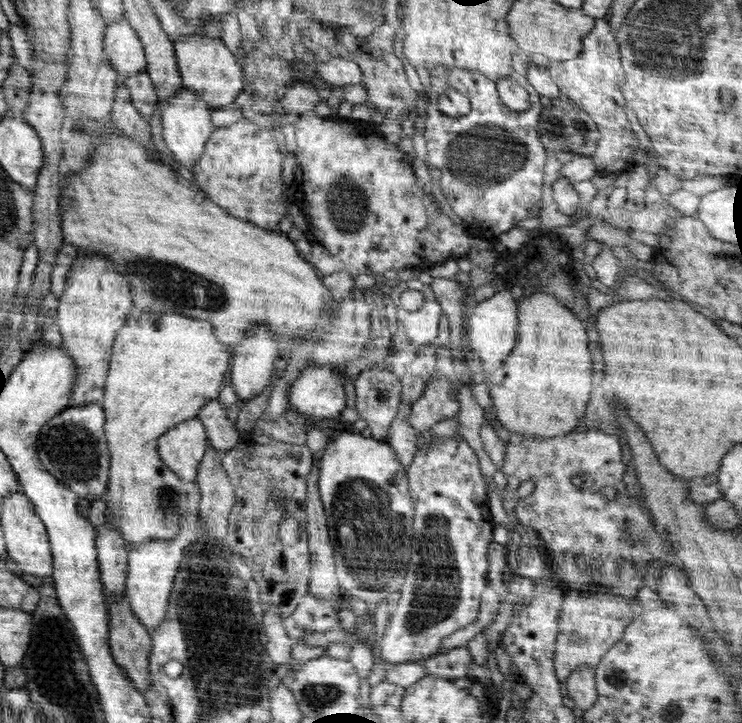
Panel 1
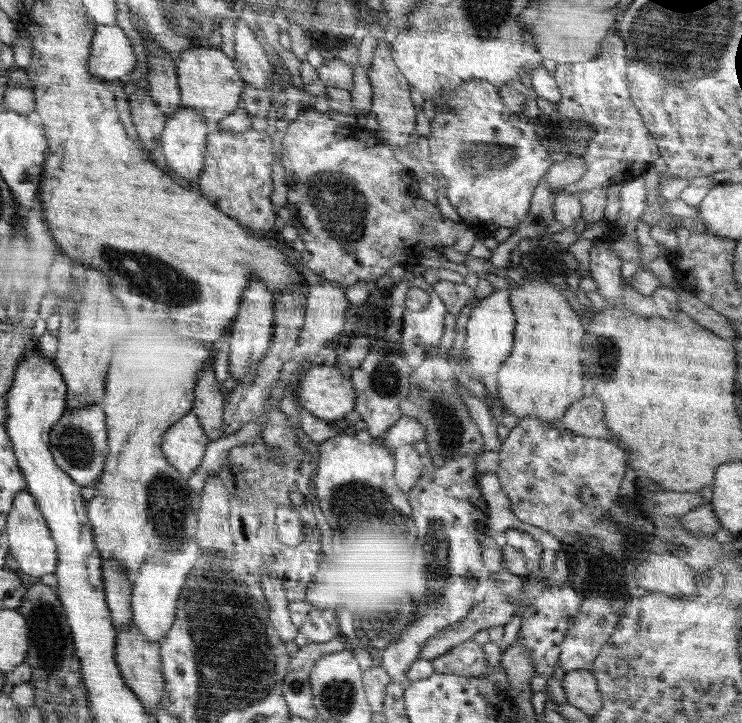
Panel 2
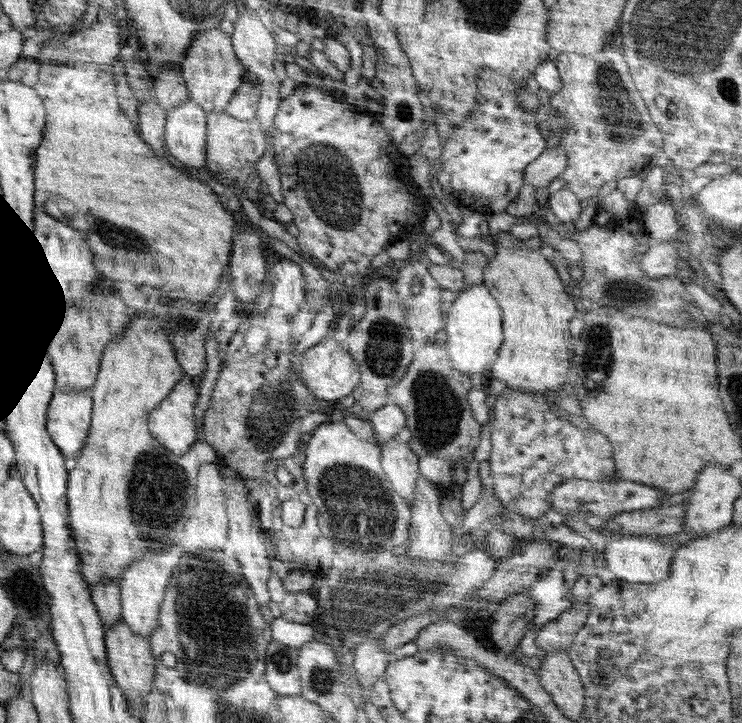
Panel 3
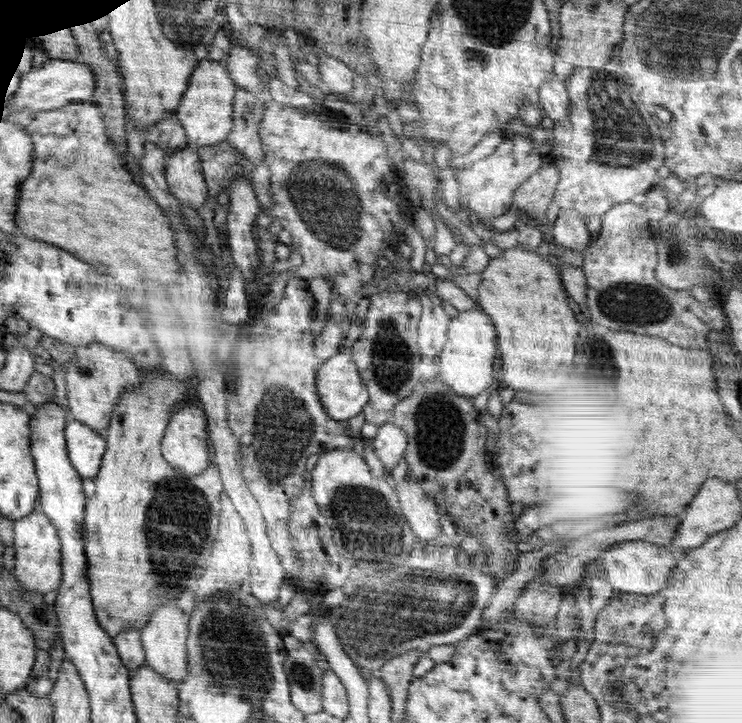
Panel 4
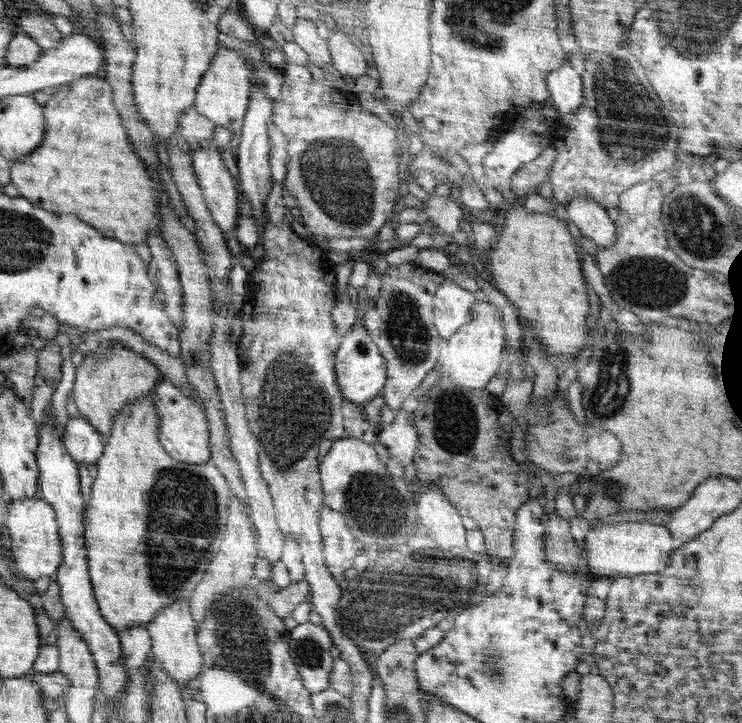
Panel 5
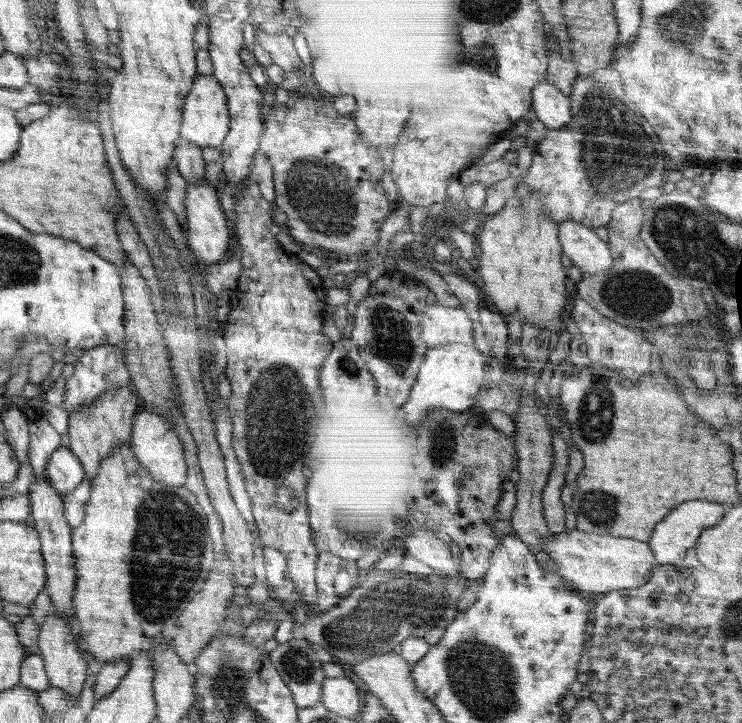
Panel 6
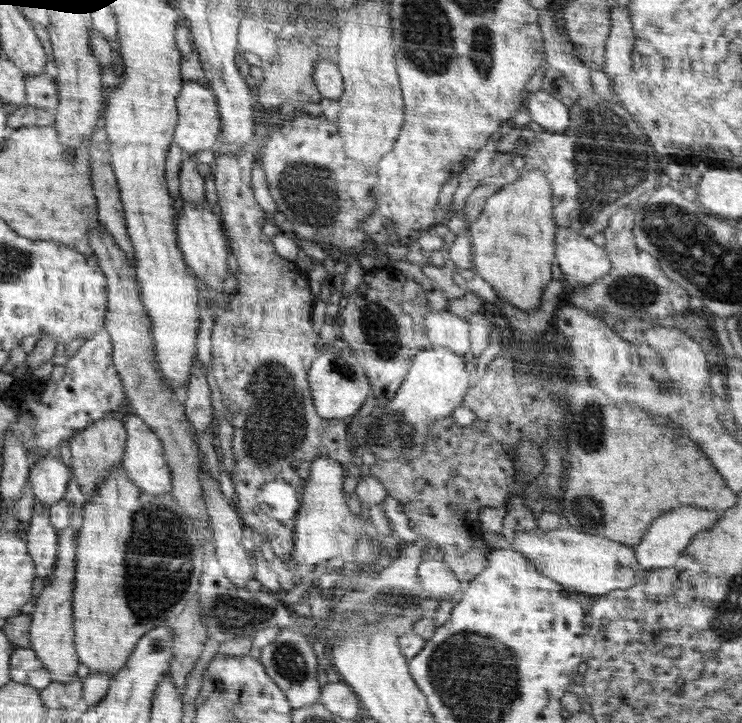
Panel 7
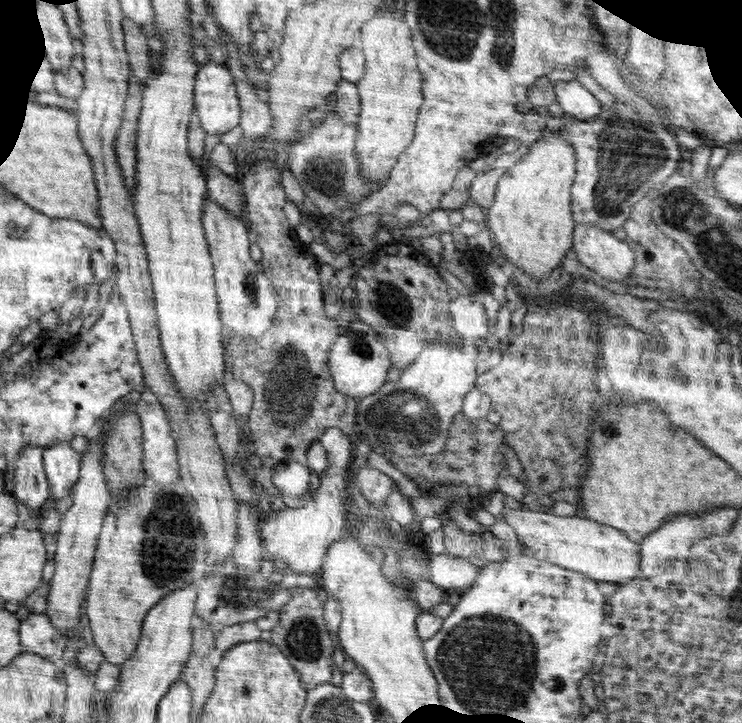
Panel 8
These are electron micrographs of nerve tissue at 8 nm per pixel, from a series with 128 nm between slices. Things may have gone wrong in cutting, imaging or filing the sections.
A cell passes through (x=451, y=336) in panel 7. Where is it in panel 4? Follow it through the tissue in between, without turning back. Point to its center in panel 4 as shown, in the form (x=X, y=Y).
(x=433, y=328)

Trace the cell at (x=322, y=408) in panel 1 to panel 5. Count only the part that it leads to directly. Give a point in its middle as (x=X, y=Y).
(x=361, y=372)

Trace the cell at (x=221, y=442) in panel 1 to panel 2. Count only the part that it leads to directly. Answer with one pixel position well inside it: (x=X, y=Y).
(x=209, y=403)

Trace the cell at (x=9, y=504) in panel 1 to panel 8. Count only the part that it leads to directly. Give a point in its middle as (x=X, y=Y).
(x=15, y=566)

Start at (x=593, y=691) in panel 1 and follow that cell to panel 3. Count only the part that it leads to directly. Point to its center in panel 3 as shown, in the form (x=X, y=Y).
(x=557, y=676)

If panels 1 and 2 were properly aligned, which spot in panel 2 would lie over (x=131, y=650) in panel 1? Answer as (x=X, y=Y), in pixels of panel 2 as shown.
(x=133, y=647)

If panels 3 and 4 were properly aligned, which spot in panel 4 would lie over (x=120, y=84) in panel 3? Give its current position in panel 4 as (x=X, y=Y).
(x=114, y=115)

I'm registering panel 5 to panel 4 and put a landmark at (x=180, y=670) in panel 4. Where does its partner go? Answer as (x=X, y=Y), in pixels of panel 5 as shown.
(x=186, y=652)

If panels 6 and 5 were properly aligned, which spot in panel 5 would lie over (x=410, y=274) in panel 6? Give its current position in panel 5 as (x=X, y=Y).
(x=424, y=257)

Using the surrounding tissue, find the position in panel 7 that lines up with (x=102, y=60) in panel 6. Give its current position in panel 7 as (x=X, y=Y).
(x=95, y=62)

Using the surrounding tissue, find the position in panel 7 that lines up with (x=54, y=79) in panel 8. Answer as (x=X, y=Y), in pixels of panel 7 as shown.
(x=31, y=102)

